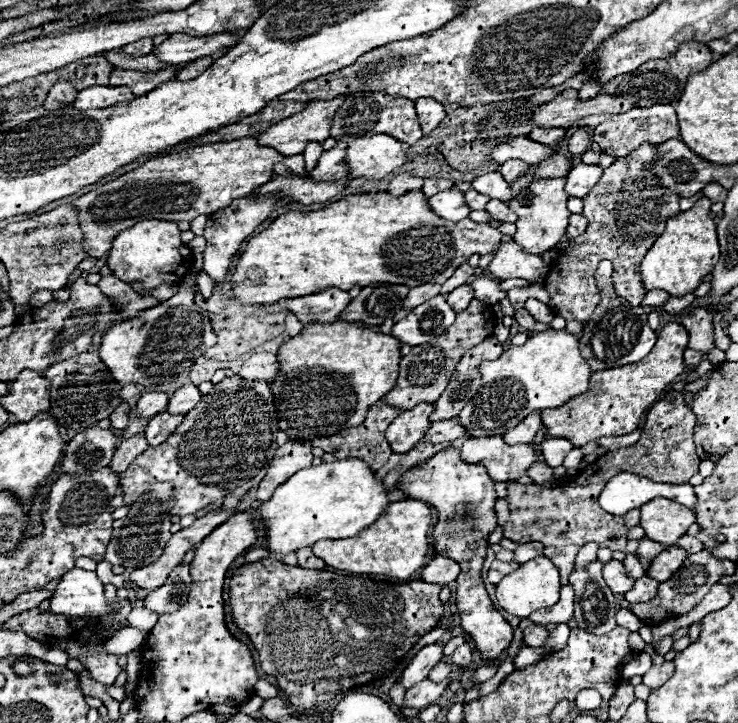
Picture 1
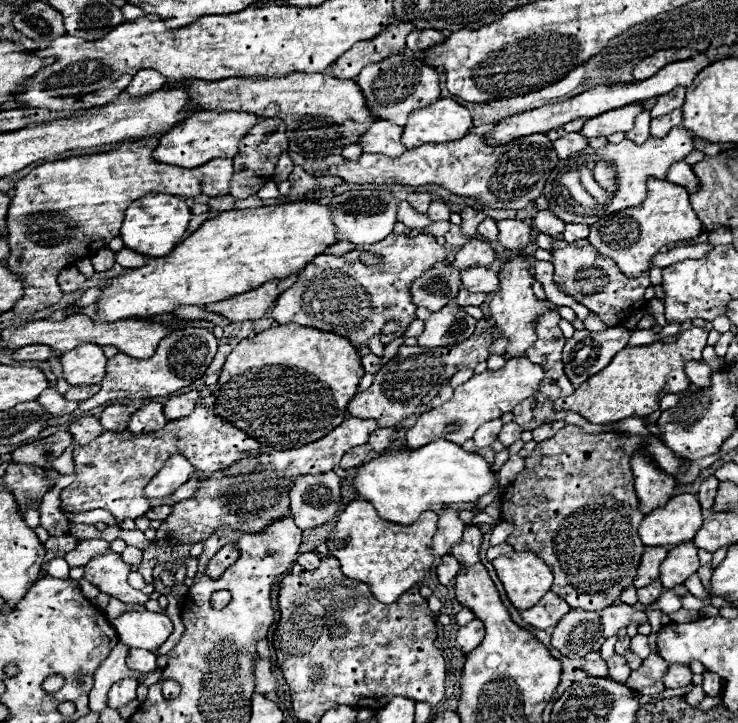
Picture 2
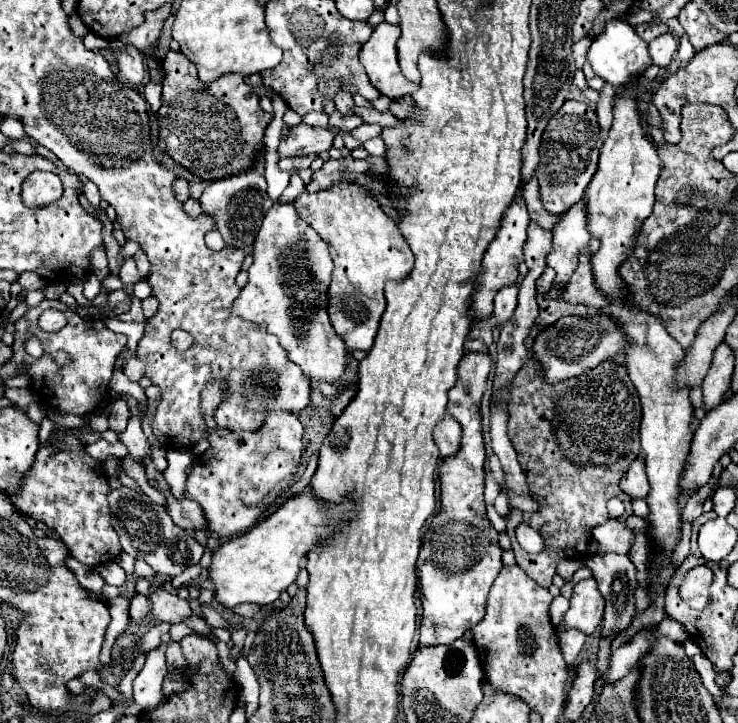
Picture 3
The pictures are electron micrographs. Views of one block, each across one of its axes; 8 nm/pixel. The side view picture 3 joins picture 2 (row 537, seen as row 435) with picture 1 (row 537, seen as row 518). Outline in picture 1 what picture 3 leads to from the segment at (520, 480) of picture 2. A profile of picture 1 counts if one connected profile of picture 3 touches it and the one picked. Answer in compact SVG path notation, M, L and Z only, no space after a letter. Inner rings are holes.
M674 390L668 392L664 400L656 402L650 408L640 440L634 446L618 448L614 452L600 456L586 470L582 470L576 480L560 482L556 488L548 490L518 482L508 484L510 520L504 526L504 538L516 544L542 542L546 546L544 556L550 558L560 568L560 580L562 586L566 586L576 554L584 544L596 542L598 546L608 546L610 550L626 548L628 538L626 538L624 520L620 516L604 512L598 504L598 496L604 490L604 484L620 472L638 474L654 482L686 484L698 472L700 464L700 458L696 456L692 442L692 430L694 430L694 412L690 410L690 406L684 404L682 392ZM610 536L616 536L616 544L610 542Z

